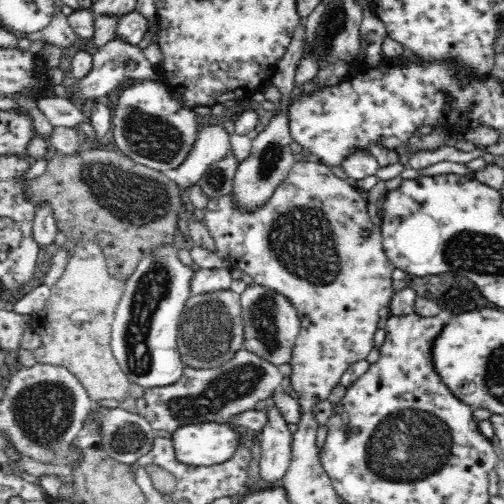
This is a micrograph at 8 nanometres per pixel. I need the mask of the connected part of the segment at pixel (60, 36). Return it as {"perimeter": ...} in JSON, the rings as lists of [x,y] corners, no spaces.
{"perimeter":[[[59,1],[57,3],[58,6],[56,12],[53,14],[54,17],[52,17],[50,24],[46,28],[29,35],[24,32],[16,32],[16,30],[10,30],[11,33],[18,36],[18,38],[27,38],[30,42],[52,44],[52,46],[58,46],[61,49],[72,48],[74,42],[76,42],[77,34],[70,28],[67,16],[60,11],[61,5]]]}

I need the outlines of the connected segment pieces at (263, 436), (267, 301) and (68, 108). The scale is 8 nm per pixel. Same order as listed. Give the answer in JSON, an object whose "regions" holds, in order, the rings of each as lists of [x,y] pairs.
{"regions":[[[[270,406],[266,409],[270,422],[260,432],[261,458],[259,474],[262,482],[268,486],[279,486],[282,483],[291,460],[292,437],[286,427],[287,422]]],[[[254,284],[244,290],[239,300],[242,305],[243,348],[276,367],[289,364],[301,328],[296,309],[284,295]]],[[[40,98],[38,107],[46,115],[50,124],[55,128],[72,128],[80,125],[84,116],[68,98]]]]}

